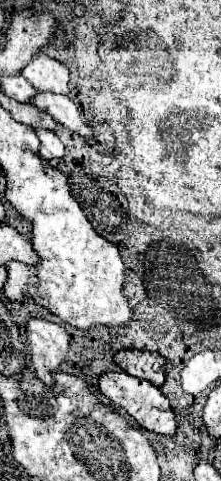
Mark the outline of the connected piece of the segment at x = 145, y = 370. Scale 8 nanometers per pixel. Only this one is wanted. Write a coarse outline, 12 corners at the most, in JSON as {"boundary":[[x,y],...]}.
{"boundary":[[120,349],[114,363],[156,387],[164,383],[166,359],[156,351]]}

